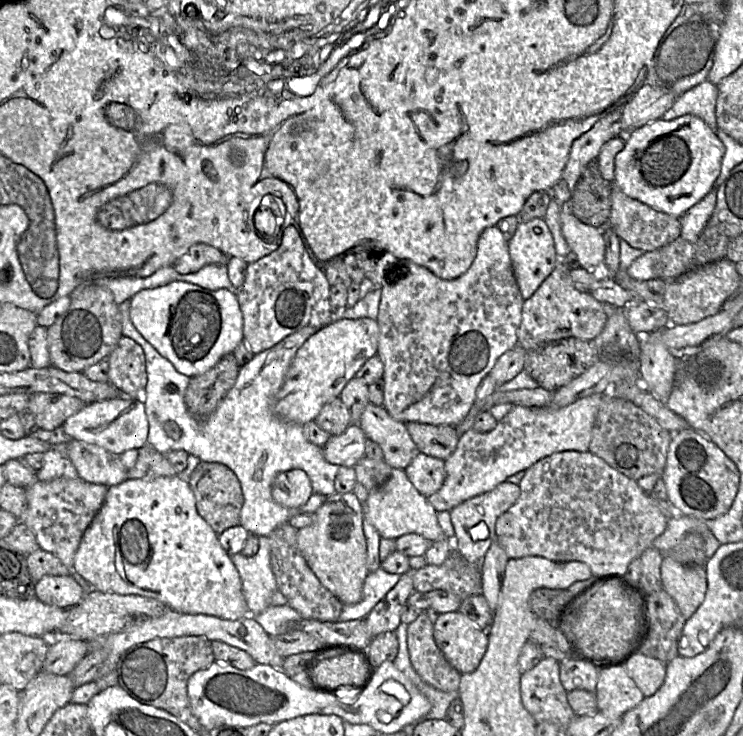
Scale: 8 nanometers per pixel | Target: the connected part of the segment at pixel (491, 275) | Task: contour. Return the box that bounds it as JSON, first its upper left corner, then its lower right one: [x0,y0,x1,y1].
[376,226,524,426]

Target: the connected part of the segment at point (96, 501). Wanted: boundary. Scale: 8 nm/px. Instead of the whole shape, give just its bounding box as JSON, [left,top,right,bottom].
[19,478,108,572]

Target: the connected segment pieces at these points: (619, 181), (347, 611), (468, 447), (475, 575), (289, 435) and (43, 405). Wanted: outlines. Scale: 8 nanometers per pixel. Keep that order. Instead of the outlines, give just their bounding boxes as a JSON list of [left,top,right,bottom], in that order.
[[613,114,726,218],[338,565,400,622],[427,394,607,512],[409,545,482,600],[119,300,329,537],[26,393,86,431]]

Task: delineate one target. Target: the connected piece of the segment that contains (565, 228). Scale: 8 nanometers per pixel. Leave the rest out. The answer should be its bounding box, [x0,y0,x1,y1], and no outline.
[560,208,605,269]

